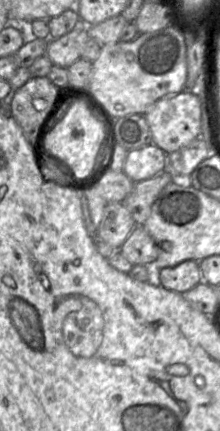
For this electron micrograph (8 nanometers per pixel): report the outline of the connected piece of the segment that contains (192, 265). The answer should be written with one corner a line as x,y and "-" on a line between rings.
189,259
173,267
162,268
160,281
166,289
179,293
188,291
202,282
200,264
196,260

